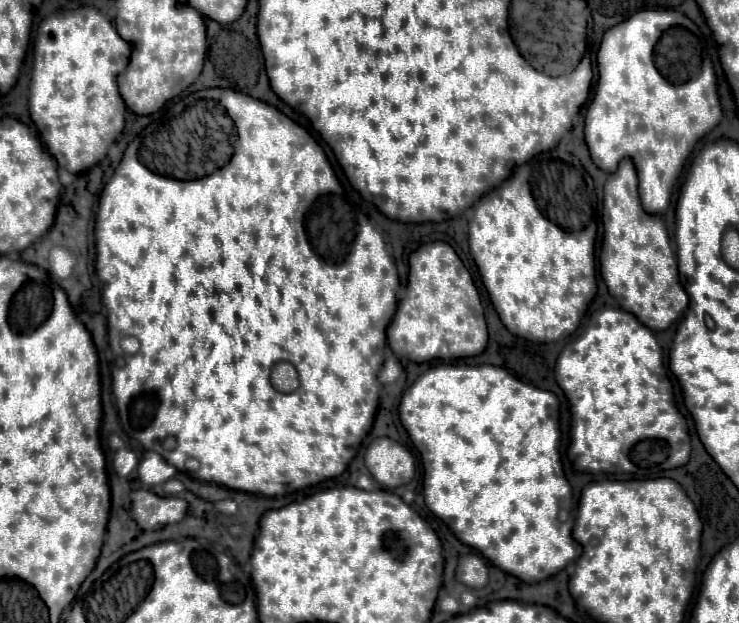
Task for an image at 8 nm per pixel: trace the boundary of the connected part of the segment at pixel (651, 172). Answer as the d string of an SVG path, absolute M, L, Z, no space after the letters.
M641 11L627 21L611 27L603 35L597 51L599 79L593 101L585 115L585 143L589 147L591 161L599 169L613 173L621 159L631 159L639 177L641 205L651 215L659 215L667 209L671 187L677 181L685 159L693 151L693 145L697 145L697 141L703 139L723 117L715 87L715 69L711 61L705 61L705 65L701 65L701 73L697 73L697 77L689 77L689 81L681 81L681 85L673 85L669 77L661 77L661 69L657 69L657 61L653 61L653 49L657 49L655 43L659 41L661 33L669 27L685 25L687 21L689 19L677 11Z

